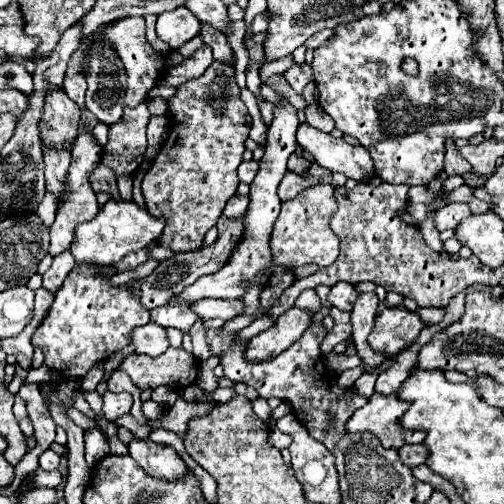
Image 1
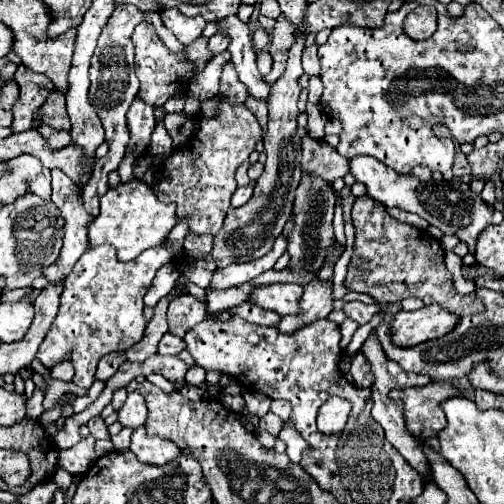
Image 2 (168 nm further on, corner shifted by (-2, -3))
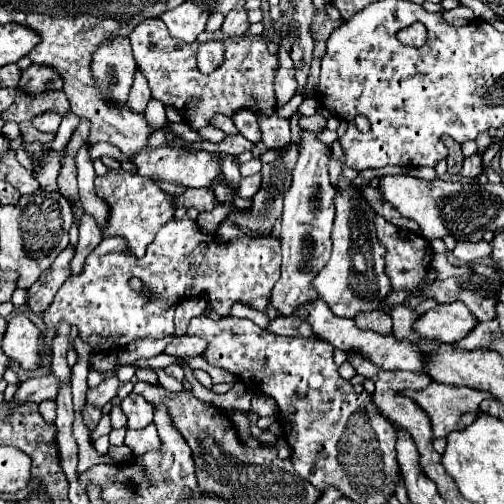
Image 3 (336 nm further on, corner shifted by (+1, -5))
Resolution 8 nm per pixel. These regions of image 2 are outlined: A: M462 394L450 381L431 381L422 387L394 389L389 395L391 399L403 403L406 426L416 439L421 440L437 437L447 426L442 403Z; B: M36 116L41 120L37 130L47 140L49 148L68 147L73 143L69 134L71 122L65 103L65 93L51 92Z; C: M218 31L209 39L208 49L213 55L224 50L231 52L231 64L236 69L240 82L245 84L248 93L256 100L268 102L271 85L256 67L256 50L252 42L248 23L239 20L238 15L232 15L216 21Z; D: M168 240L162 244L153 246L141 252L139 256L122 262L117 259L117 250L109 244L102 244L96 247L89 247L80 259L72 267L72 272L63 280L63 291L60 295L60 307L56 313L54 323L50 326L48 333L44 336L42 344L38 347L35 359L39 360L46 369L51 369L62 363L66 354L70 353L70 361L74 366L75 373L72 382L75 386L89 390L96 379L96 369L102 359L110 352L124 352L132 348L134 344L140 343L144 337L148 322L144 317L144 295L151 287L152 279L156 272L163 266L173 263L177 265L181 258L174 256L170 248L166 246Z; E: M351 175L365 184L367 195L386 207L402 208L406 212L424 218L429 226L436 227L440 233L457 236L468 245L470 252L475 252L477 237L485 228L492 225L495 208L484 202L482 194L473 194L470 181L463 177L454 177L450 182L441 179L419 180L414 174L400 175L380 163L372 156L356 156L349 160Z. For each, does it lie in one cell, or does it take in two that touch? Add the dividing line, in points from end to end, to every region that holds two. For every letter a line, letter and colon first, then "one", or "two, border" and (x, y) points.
A: one
B: two, border (41, 123), (48, 123), (53, 127), (68, 131)
C: two, border (218, 31), (222, 30), (228, 37), (227, 49)
D: one
E: one

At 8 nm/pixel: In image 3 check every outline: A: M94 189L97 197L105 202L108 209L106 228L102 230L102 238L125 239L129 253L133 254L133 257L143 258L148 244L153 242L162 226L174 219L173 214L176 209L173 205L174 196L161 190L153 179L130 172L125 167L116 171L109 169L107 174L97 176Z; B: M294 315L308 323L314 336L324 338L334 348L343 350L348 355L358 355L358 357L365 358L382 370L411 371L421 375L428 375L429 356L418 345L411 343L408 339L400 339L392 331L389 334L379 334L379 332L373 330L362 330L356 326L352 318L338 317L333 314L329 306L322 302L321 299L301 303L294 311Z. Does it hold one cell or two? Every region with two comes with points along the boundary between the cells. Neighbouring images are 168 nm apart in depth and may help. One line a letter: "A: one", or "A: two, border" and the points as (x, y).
A: one
B: one

